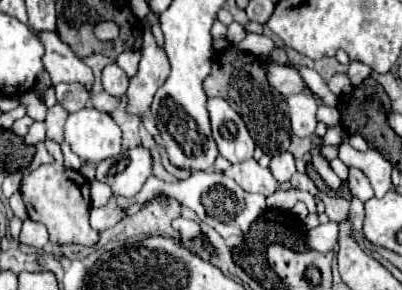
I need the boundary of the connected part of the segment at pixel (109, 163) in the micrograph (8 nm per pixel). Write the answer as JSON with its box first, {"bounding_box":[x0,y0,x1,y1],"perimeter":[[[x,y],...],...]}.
{"bounding_box":[95,146,151,198],"perimeter":[[[143,146],[133,148],[129,154],[103,160],[97,166],[95,180],[111,186],[115,196],[133,198],[145,180],[151,176],[151,154]]]}

